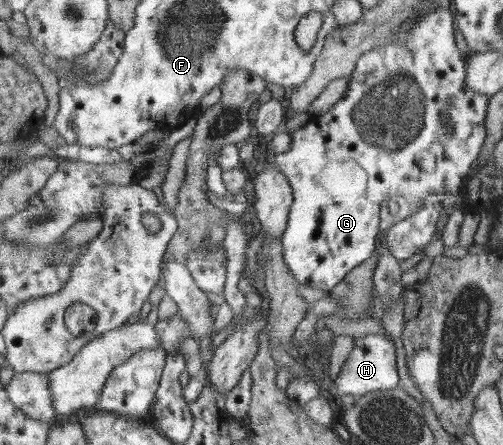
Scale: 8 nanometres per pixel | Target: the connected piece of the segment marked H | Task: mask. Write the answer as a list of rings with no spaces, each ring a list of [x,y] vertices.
[[[373,331],[362,337],[352,335],[351,341],[353,343],[352,350],[333,380],[336,385],[335,394],[349,394],[356,401],[359,397],[377,390],[396,389],[400,384],[400,376],[398,376],[396,348],[393,341],[388,340],[382,334],[375,334]]]

